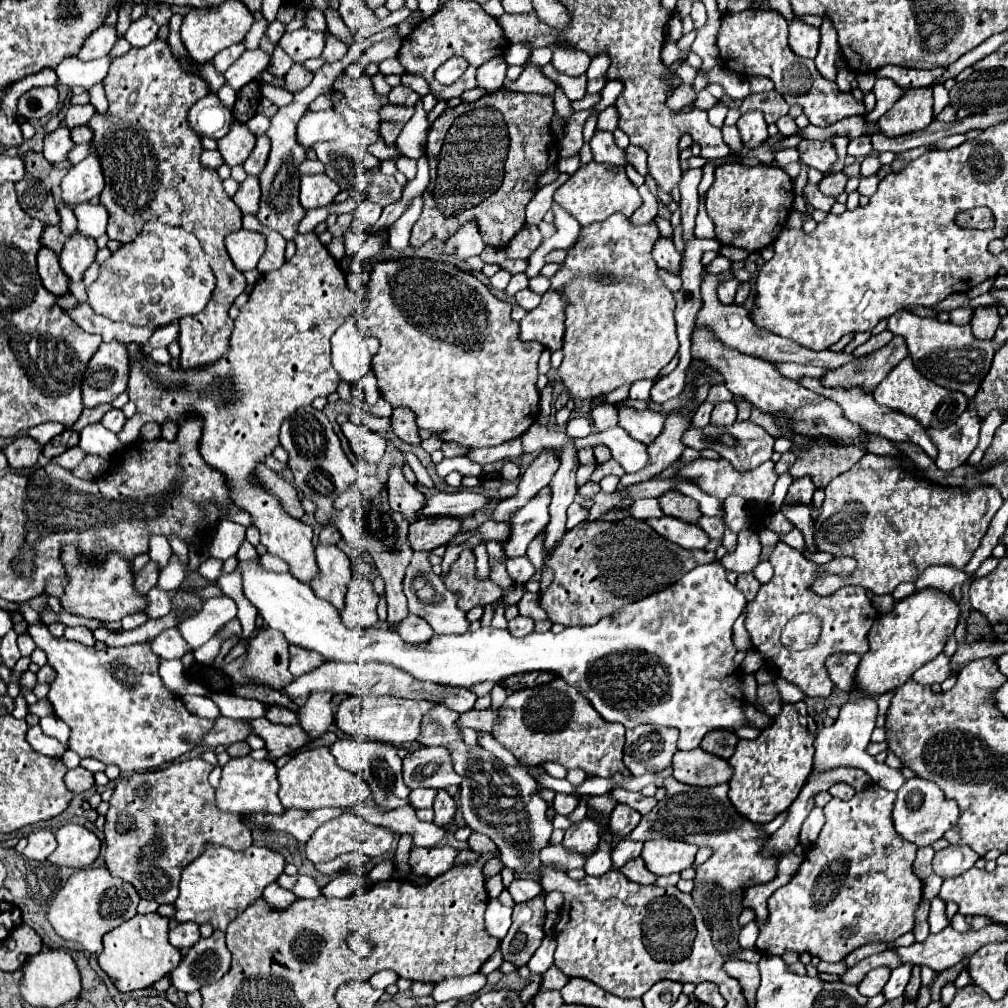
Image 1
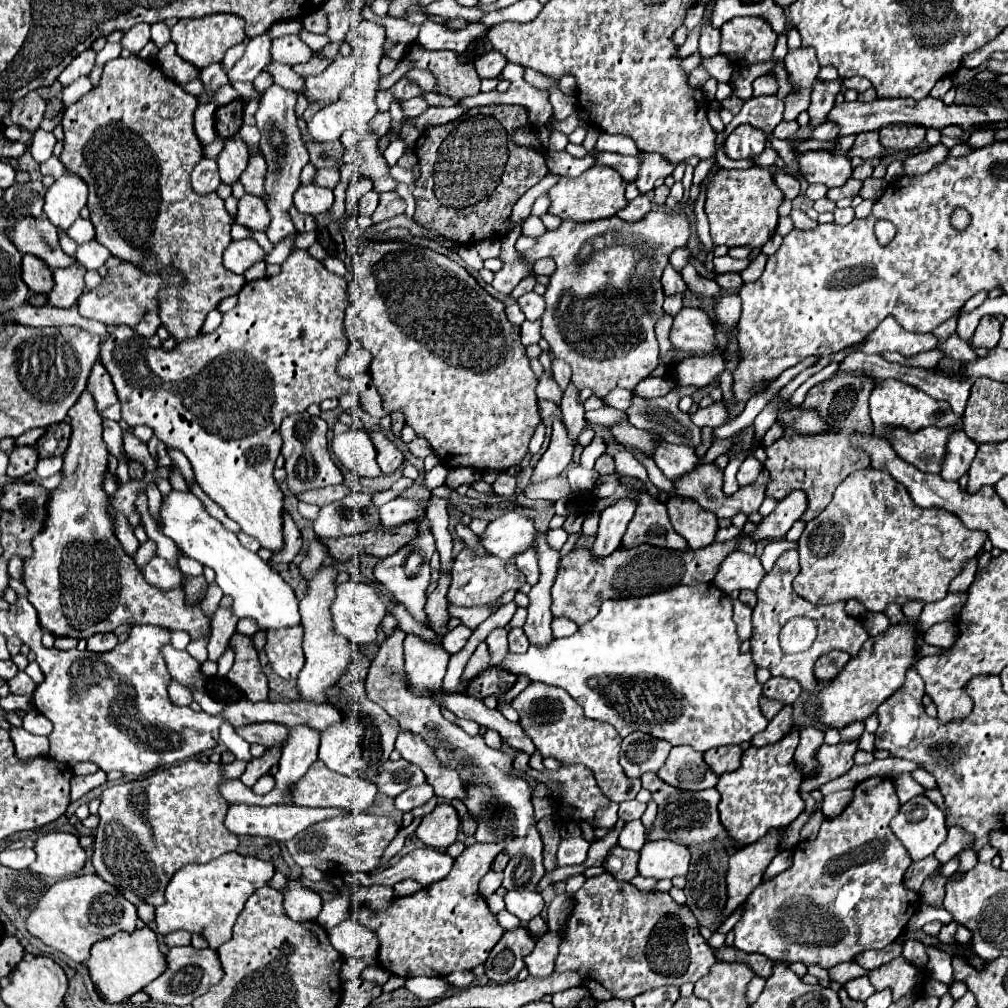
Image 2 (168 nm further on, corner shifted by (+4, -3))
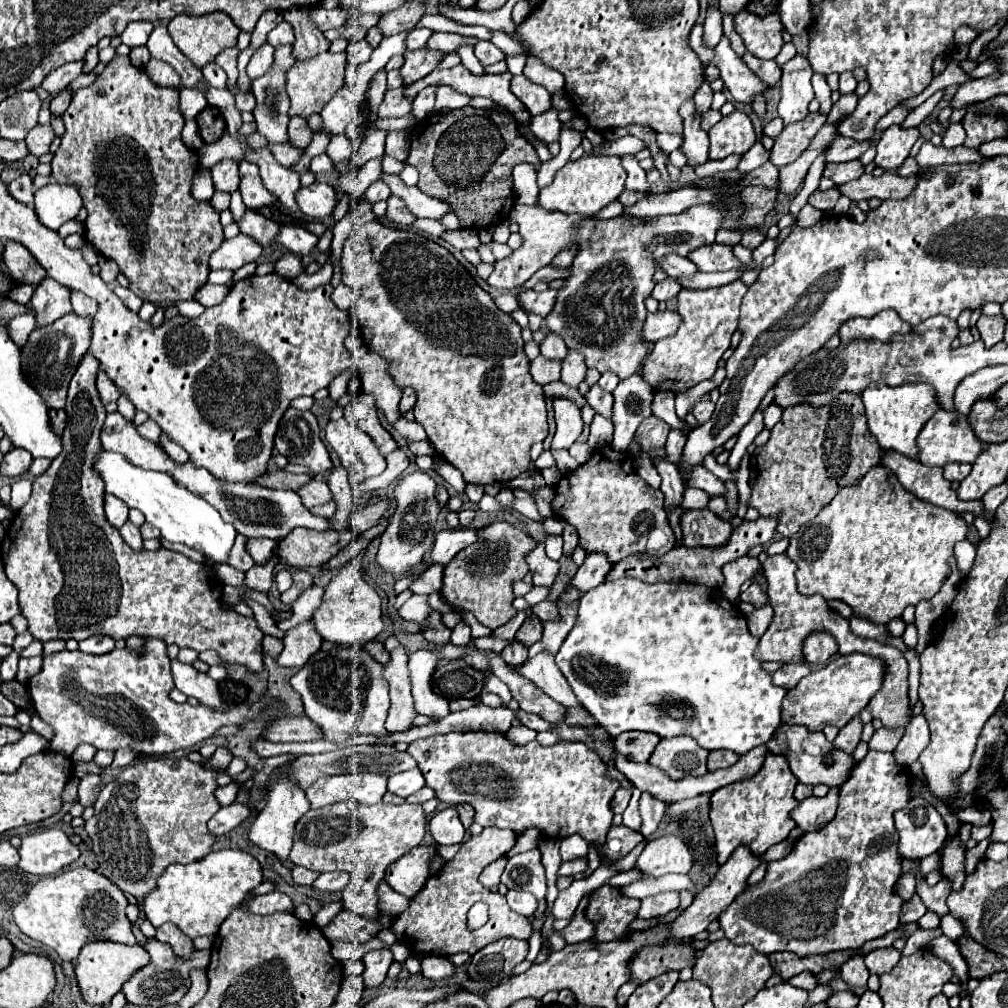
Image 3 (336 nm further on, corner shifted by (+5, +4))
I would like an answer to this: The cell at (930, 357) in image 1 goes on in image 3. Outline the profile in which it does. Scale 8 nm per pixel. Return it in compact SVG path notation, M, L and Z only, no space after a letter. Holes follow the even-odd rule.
M886 309L870 319L854 317L840 325L840 339L846 343L848 339L880 339L888 341L894 333L908 333L910 327L900 319L900 315L892 309Z

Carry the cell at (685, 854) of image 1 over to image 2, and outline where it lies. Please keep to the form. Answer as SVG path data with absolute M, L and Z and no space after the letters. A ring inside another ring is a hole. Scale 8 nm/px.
M671 840L645 842L645 846L641 848L639 874L651 876L657 880L685 876L689 870L689 860L691 860L691 854L687 846L681 846Z

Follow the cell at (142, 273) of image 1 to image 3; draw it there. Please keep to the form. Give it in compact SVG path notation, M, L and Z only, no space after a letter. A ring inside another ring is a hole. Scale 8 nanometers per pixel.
M72 291L70 301L72 301L72 311L76 311L76 315L88 315L88 317L92 317L96 313L96 301L86 297L86 295L80 295L80 293Z

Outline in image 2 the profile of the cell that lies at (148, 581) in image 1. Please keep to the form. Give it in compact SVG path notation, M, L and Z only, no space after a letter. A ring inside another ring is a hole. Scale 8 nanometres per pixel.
M147 540L145 544L141 544L141 546L139 546L139 550L135 552L135 556L133 556L133 558L135 558L137 568L141 570L141 568L143 568L143 566L153 558L153 556L155 556L155 542L153 542L153 540Z

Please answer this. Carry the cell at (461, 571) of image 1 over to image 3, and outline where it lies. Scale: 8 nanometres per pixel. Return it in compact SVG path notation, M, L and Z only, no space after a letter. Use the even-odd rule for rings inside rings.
M496 521L494 525L494 539L486 535L482 539L478 537L478 541L472 543L472 547L464 547L464 551L458 551L454 559L448 565L444 565L440 589L440 595L446 603L450 603L454 609L472 613L488 629L496 629L516 615L516 609L512 607L512 585L524 579L524 575L528 573L526 555L536 547L536 541L522 529L506 521Z

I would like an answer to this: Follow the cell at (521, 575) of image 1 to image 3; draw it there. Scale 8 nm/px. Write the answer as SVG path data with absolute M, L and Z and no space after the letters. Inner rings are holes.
M538 543L536 549L526 557L530 571L534 575L534 585L542 585L542 587L552 587L556 581L556 575L560 571L558 561L552 561L546 557L544 553L544 545Z

